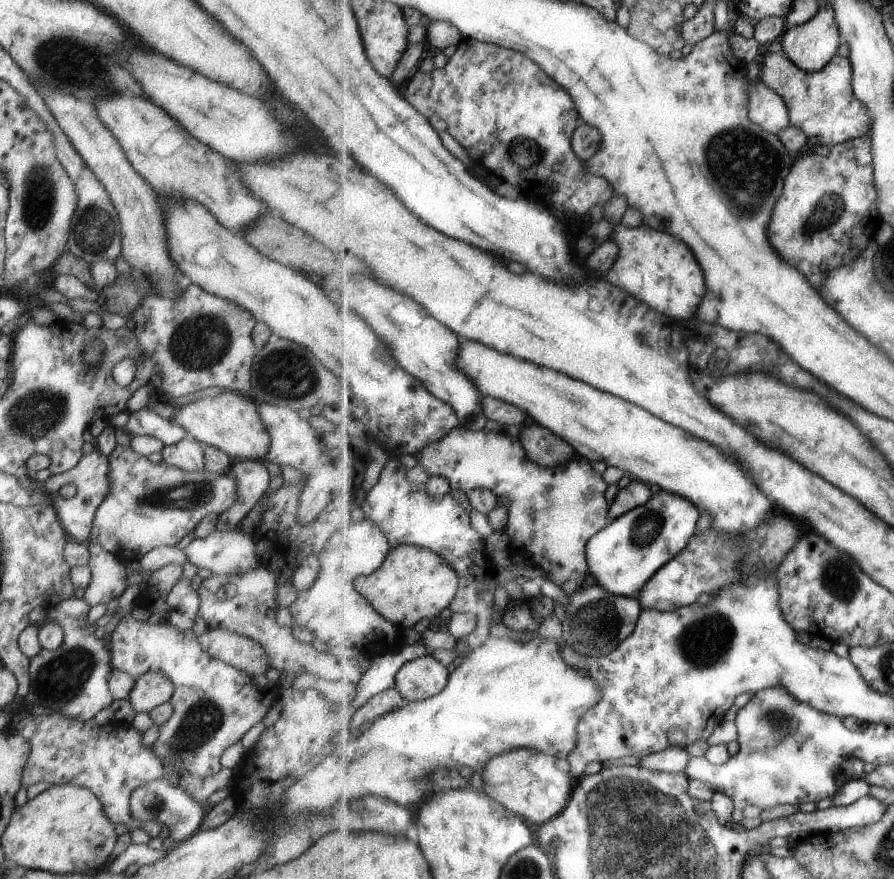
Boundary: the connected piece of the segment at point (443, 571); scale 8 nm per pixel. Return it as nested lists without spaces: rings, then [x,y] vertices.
[[[418,545],[392,547],[383,567],[371,575],[356,579],[356,588],[374,608],[403,630],[414,628],[424,618],[436,618],[450,608],[460,590],[460,576],[440,553]]]

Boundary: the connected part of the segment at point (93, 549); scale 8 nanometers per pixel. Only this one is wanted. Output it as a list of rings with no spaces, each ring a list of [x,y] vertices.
[[[89,544],[89,553],[91,581],[81,595],[91,607],[108,605],[129,587],[126,562],[104,550],[100,544]]]

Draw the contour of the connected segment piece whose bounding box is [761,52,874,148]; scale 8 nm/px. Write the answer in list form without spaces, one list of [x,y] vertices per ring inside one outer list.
[[[769,53],[763,64],[761,77],[764,82],[784,100],[791,109],[792,125],[807,132],[810,143],[833,148],[872,134],[874,118],[871,109],[856,96],[854,67],[850,57],[838,54],[824,70],[806,72],[787,54]]]

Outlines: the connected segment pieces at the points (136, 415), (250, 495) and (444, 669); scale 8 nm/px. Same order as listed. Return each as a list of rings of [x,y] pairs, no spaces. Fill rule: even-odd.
[[[148,407],[130,413],[124,429],[131,436],[146,435],[156,437],[165,445],[176,444],[176,442],[180,442],[182,438],[188,436],[183,426],[178,426],[178,424],[164,419],[160,414]]]
[[[235,460],[230,472],[236,478],[238,498],[236,502],[217,516],[215,528],[229,531],[239,526],[242,519],[260,501],[270,484],[270,475],[264,460]]]
[[[432,655],[407,662],[397,676],[397,687],[409,701],[421,701],[440,694],[449,683],[448,666]]]

